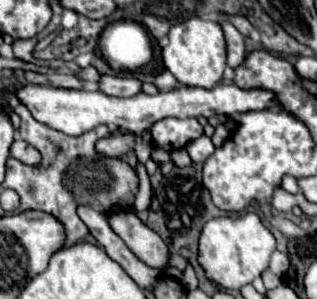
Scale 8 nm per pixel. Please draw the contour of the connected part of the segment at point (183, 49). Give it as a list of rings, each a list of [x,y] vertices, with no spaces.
[[[192,17],[184,23],[174,25],[168,37],[170,37],[170,43],[164,47],[162,59],[166,69],[178,79],[178,83],[186,87],[212,89],[222,81],[224,67],[226,67],[226,45],[224,45],[222,29],[216,21]]]

